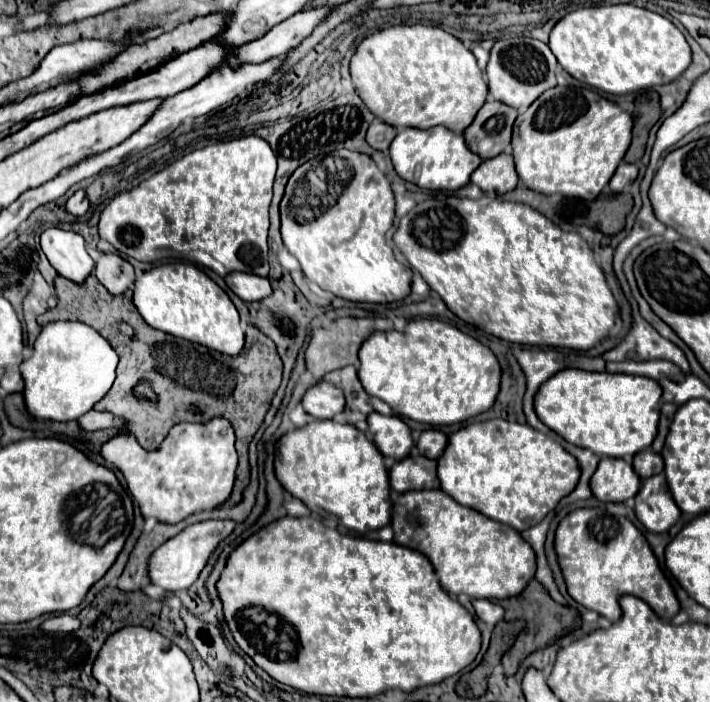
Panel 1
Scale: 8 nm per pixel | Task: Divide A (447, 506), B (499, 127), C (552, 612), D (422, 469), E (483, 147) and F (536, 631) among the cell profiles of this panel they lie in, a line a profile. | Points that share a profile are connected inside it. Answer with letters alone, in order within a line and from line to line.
A
B E
C F
D

